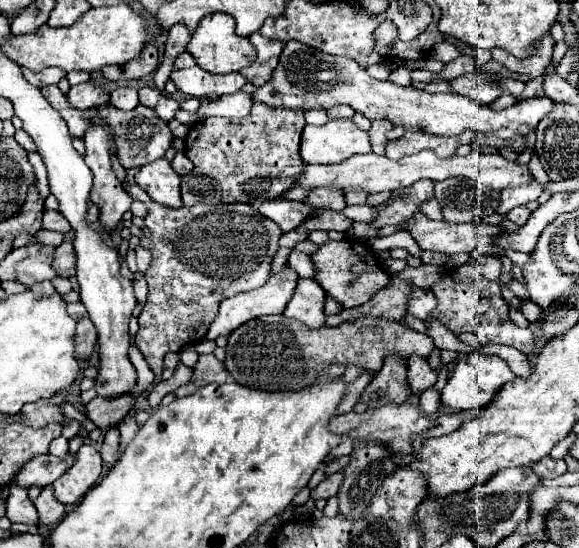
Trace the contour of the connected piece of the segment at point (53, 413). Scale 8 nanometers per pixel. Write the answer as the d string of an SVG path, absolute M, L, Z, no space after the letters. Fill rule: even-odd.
M53 395L49 399L39 399L39 401L33 401L33 403L27 403L23 409L21 409L21 415L25 417L25 421L29 425L37 425L37 427L43 427L51 421L57 421L57 423L65 423L65 417L59 409L59 405L65 401L63 395Z

